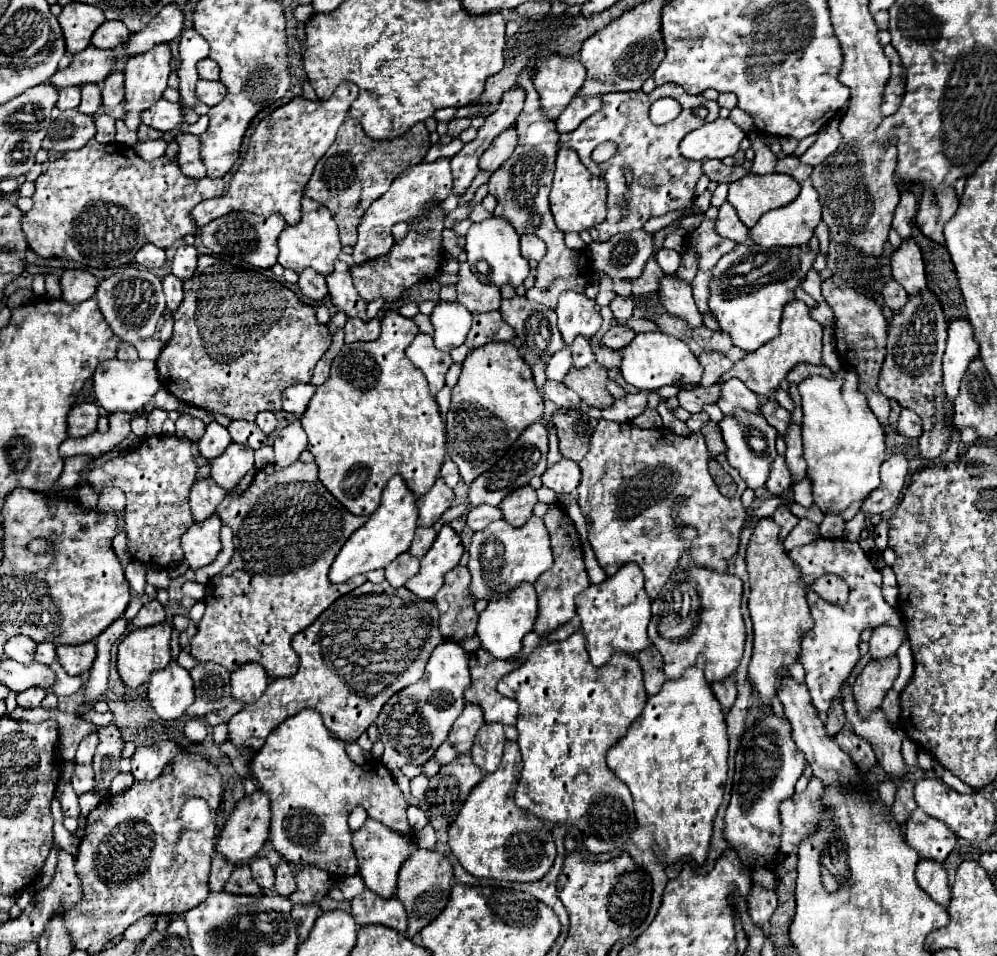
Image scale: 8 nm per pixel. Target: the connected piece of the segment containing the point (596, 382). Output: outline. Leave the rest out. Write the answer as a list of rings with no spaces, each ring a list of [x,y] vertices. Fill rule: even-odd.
[[[592,362],[584,368],[570,368],[562,382],[570,390],[574,390],[586,406],[598,406],[602,410],[612,406],[614,402],[614,398],[606,390],[606,380],[606,368],[602,368],[598,362]]]

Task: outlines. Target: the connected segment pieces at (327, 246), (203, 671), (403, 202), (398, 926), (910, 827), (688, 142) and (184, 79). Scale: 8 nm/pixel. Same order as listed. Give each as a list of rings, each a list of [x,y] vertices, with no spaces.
[[[302,198],[302,220],[296,226],[286,226],[284,234],[278,240],[280,246],[280,254],[278,254],[278,262],[284,268],[290,268],[294,272],[302,272],[304,268],[314,268],[316,272],[320,272],[322,276],[332,274],[334,268],[334,260],[338,258],[342,246],[338,240],[338,228],[336,222],[330,214],[330,210],[326,206],[322,206],[320,202],[314,202],[310,198]]]
[[[216,662],[196,664],[190,670],[190,676],[194,680],[196,700],[186,710],[188,716],[204,716],[212,710],[222,710],[224,706],[228,706],[228,702],[232,700],[230,672],[224,666]]]
[[[438,158],[436,162],[420,162],[416,166],[410,166],[392,182],[390,190],[380,196],[362,216],[358,226],[358,244],[354,246],[352,258],[358,264],[364,264],[370,258],[384,256],[386,249],[390,249],[395,241],[390,230],[396,222],[424,216],[428,204],[440,204],[450,194],[453,194],[453,177],[449,158]]]
[[[364,890],[360,896],[350,900],[350,906],[352,906],[352,916],[358,926],[382,924],[396,932],[406,932],[408,916],[406,916],[404,904],[398,898],[384,900],[378,894]]]
[[[916,808],[906,822],[906,842],[922,858],[944,862],[956,844],[956,834],[944,822]]]
[[[718,118],[718,120],[714,120],[714,122],[704,124],[702,128],[694,130],[694,132],[686,134],[684,140],[680,142],[680,154],[682,154],[684,158],[688,158],[688,160],[700,160],[700,162],[712,160],[712,158],[724,160],[726,156],[734,156],[734,154],[738,152],[740,142],[742,142],[744,136],[746,136],[746,134],[742,132],[742,128],[738,128],[730,118]]]
[[[186,28],[180,34],[180,42],[178,42],[178,58],[180,58],[180,68],[178,68],[178,76],[180,76],[180,98],[186,104],[186,110],[194,110],[196,114],[206,114],[208,106],[198,102],[194,96],[194,86],[198,82],[198,70],[196,64],[198,60],[208,58],[208,42],[194,30],[194,28]]]

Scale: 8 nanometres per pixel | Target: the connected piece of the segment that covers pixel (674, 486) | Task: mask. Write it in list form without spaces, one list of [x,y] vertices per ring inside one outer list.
[[[598,420],[596,432],[590,442],[590,450],[580,462],[582,482],[578,484],[576,494],[578,494],[582,514],[586,516],[586,522],[588,522],[588,540],[594,548],[594,554],[596,554],[600,566],[604,568],[604,572],[608,576],[612,576],[626,562],[636,562],[640,566],[640,570],[644,572],[648,596],[654,600],[662,592],[670,574],[678,566],[678,560],[682,554],[682,542],[676,534],[676,526],[672,524],[672,508],[678,500],[682,500],[680,504],[684,504],[684,516],[680,516],[680,518],[698,530],[698,536],[694,540],[694,548],[692,548],[692,560],[698,564],[704,564],[710,570],[726,572],[730,556],[734,556],[738,550],[740,530],[746,522],[746,508],[742,506],[742,492],[746,490],[746,482],[740,478],[738,470],[734,470],[728,464],[726,454],[716,456],[720,466],[738,484],[736,496],[732,496],[732,498],[722,496],[710,470],[708,470],[710,460],[712,460],[712,456],[710,456],[704,436],[700,432],[682,438],[682,436],[672,434],[666,428],[642,430],[628,422],[618,424],[618,422]]]

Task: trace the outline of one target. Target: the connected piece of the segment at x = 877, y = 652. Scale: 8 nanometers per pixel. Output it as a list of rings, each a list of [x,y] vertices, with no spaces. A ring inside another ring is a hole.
[[[880,626],[872,632],[870,638],[870,656],[872,658],[886,658],[896,654],[896,650],[900,648],[900,644],[906,640],[906,628],[898,626],[898,628],[888,628],[888,626]]]

